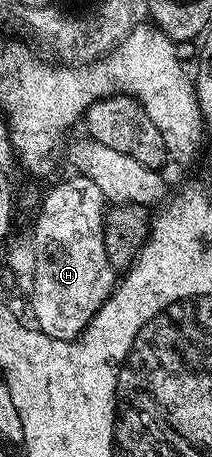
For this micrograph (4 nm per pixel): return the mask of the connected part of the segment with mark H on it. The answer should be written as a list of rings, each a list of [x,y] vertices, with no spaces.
[[[80,173],[73,175],[72,179],[63,179],[56,187],[48,189],[43,204],[42,199],[38,204],[39,216],[35,219],[35,231],[33,230],[37,273],[29,299],[31,311],[35,314],[34,326],[49,337],[58,339],[76,339],[115,290],[117,282],[117,271],[105,253],[103,236],[103,217],[107,214],[109,202],[89,177]]]

